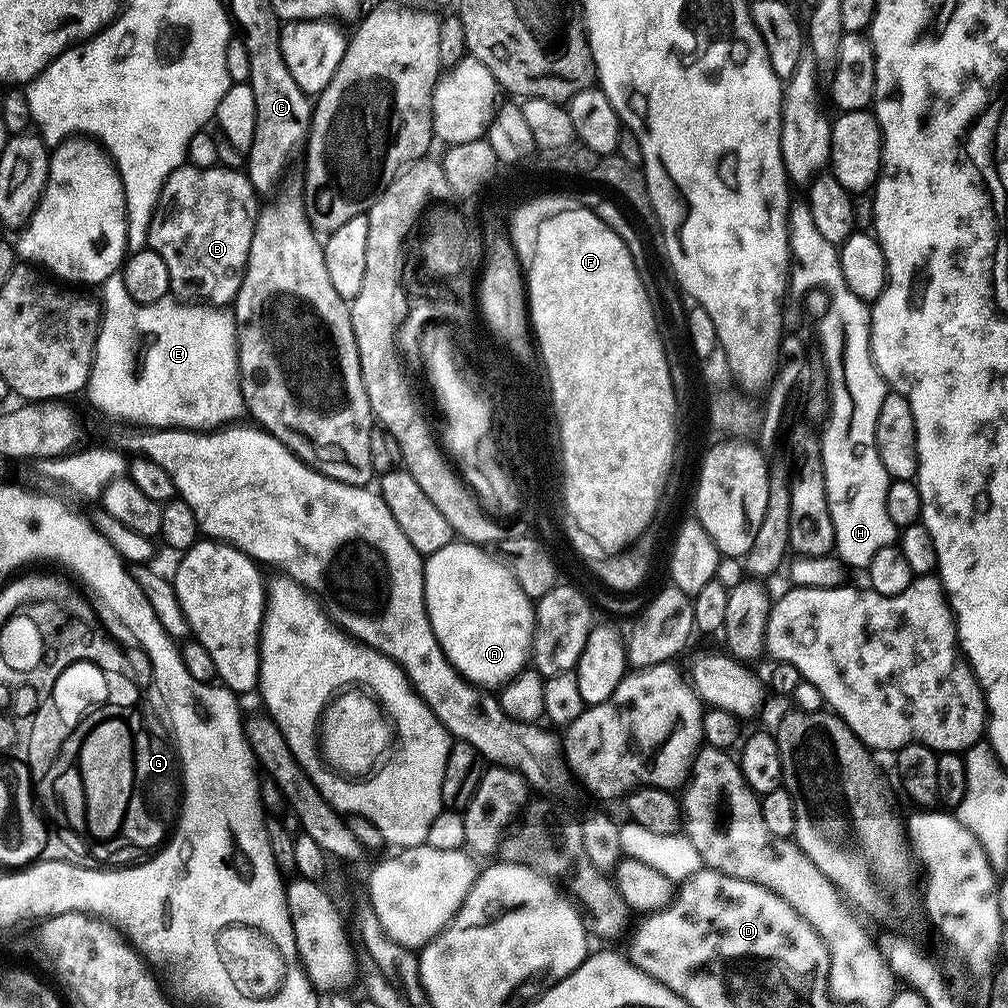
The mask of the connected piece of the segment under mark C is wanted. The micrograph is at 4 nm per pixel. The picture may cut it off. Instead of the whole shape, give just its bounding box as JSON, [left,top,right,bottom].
[246,42,314,194]

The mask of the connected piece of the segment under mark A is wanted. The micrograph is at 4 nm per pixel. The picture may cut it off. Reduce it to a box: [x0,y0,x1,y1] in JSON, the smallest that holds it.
[424,542,536,686]

